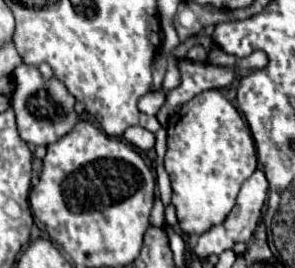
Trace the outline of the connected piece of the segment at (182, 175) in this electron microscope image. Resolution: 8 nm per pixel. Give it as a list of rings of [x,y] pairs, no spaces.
[[[217,89],[203,91],[191,101],[187,101],[179,113],[175,113],[167,123],[167,153],[165,171],[169,173],[173,187],[173,205],[177,209],[177,221],[185,235],[197,237],[205,233],[211,225],[221,223],[235,205],[235,197],[245,179],[257,169],[257,149],[249,125],[239,115],[239,111],[225,99]]]

